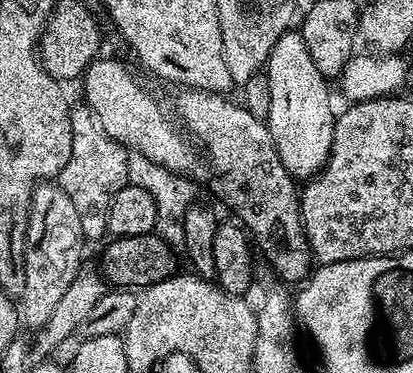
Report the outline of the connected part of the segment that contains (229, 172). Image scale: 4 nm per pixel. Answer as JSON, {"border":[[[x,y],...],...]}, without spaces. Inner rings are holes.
{"border":[[[185,90],[180,94],[177,116],[209,151],[214,194],[222,196],[226,206],[233,208],[238,216],[234,217],[243,225],[255,248],[257,243],[258,250],[265,255],[279,279],[304,281],[315,261],[301,220],[299,188],[283,162],[279,162],[268,123],[255,118],[255,114],[245,109],[244,103],[237,101],[236,104],[220,92]]]}

